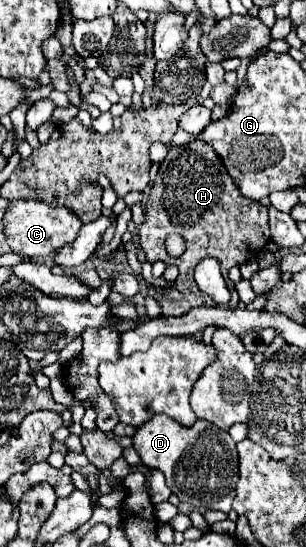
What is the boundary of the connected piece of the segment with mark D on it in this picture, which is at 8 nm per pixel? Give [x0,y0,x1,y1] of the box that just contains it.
[133,414,239,514]

